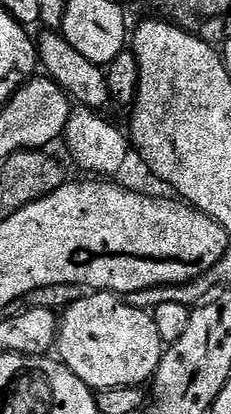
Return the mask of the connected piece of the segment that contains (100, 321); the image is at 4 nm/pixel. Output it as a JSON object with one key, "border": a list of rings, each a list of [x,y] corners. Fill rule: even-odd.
{"border":[[[92,291],[84,296],[88,297],[78,298],[59,318],[59,360],[93,391],[151,382],[166,348],[158,335],[155,316],[149,310],[147,313],[136,305],[127,305],[127,300],[115,293]]]}

